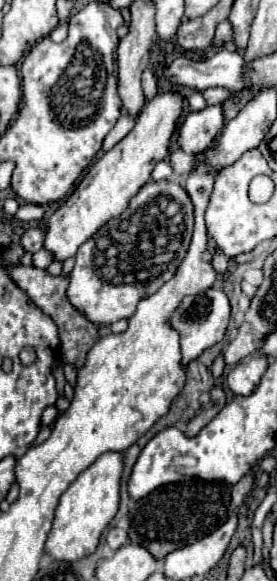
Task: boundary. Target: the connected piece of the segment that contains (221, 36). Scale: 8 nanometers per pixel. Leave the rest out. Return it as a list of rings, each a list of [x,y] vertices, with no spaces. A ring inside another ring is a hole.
[[[223,20],[217,24],[217,30],[215,30],[215,40],[213,40],[213,46],[215,44],[225,44],[225,42],[231,42],[233,40],[233,26],[229,24],[229,20]]]

